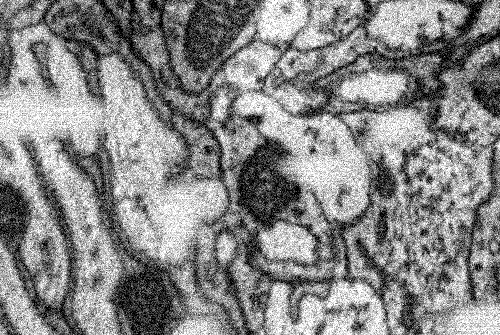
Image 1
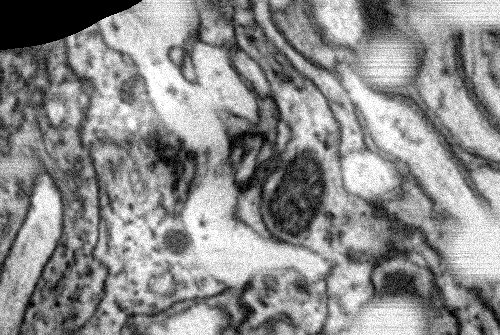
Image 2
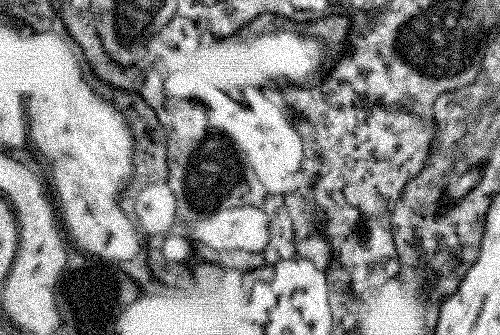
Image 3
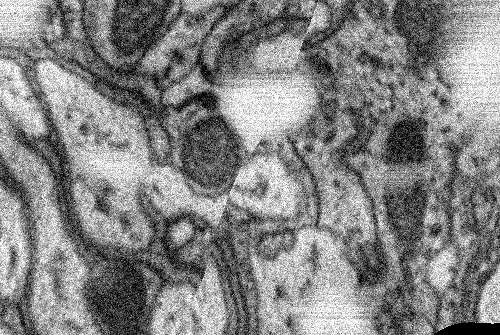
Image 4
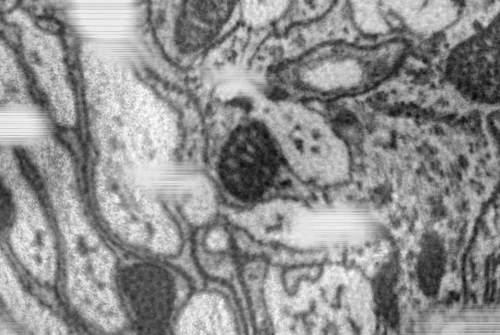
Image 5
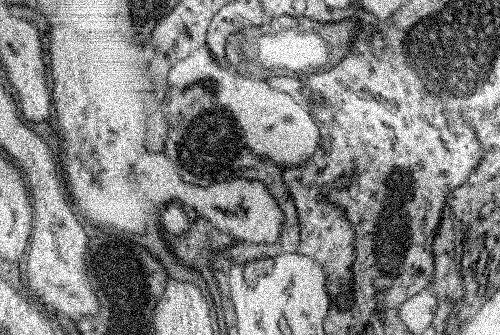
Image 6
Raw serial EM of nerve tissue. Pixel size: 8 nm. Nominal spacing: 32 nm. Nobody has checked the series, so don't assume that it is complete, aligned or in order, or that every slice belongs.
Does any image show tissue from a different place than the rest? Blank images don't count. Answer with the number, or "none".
none

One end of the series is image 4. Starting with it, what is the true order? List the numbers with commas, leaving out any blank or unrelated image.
4, 6, 5, 3, 1, 2

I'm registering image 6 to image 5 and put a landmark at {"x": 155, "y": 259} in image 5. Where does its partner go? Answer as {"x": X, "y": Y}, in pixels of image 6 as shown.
{"x": 123, "y": 238}

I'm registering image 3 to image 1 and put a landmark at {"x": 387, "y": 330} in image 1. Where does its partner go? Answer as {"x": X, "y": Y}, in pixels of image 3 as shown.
{"x": 331, "y": 309}

